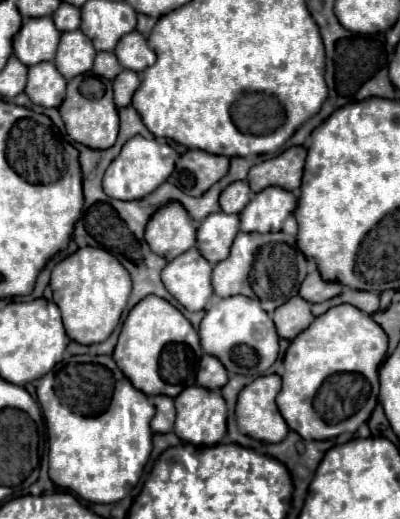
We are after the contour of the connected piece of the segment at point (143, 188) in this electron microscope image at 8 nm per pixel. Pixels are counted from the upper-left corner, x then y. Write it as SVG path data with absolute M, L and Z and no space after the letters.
M136 135L134 139L128 139L124 143L120 155L106 169L102 179L104 193L120 201L144 199L146 195L150 195L150 191L156 191L172 175L176 159L178 159L178 153L168 143L156 141L156 139L144 139L142 135Z

